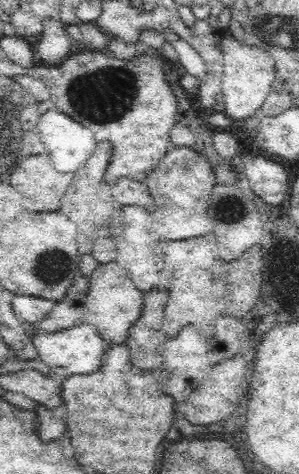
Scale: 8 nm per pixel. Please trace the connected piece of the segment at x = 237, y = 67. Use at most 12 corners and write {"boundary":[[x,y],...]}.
{"boundary":[[223,34],[218,107],[253,117],[275,80],[269,52]]}

